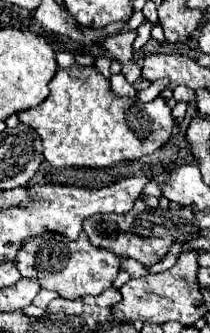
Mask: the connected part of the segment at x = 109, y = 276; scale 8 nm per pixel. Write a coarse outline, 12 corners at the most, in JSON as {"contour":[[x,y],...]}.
{"contour":[[46,232],[16,266],[42,288],[78,300],[110,288],[120,258]]}

